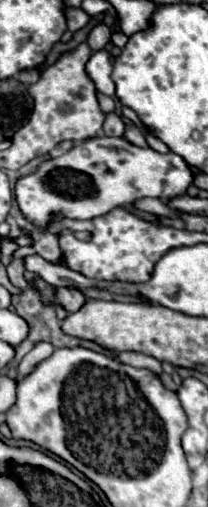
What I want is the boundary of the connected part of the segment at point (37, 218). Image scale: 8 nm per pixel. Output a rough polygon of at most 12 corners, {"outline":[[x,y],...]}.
{"outline":[[90,137],[16,181],[36,229],[192,185],[176,153]]}

